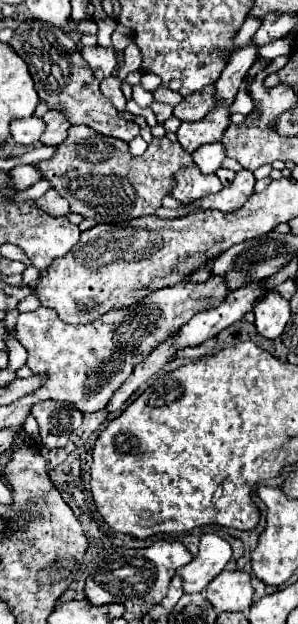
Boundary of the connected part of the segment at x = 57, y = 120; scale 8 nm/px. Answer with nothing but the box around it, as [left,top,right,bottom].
[40,110,70,146]

